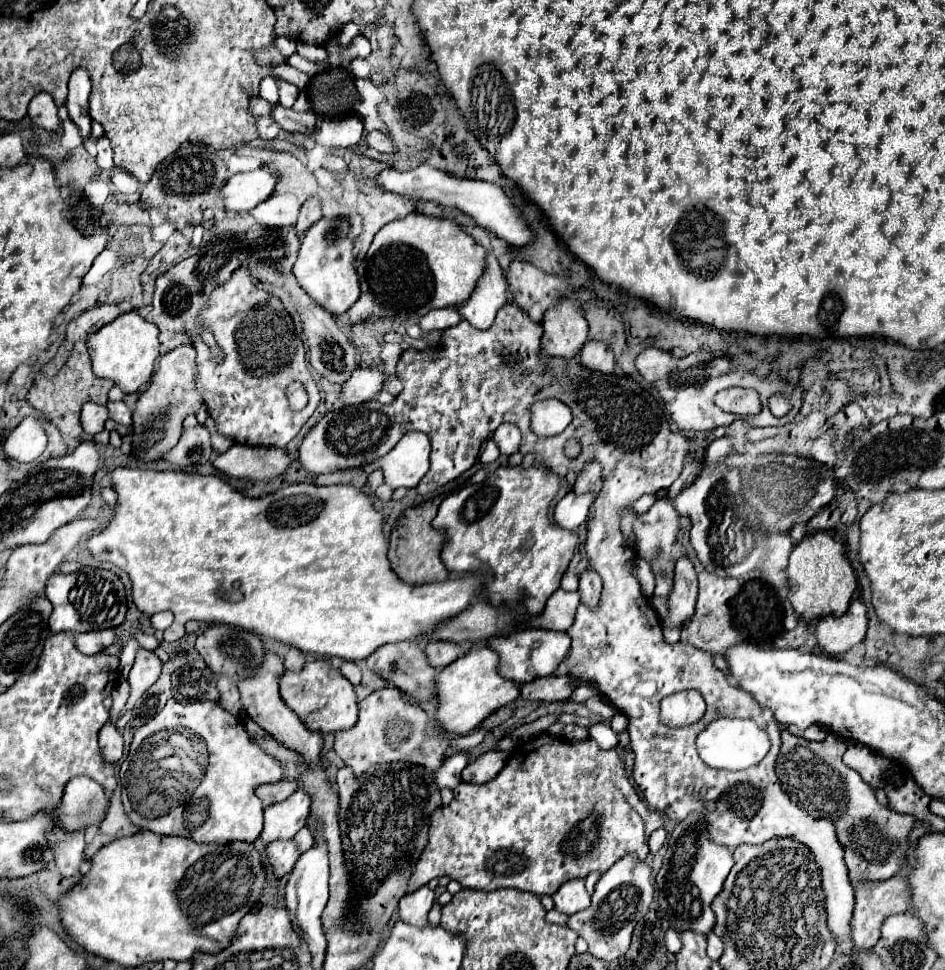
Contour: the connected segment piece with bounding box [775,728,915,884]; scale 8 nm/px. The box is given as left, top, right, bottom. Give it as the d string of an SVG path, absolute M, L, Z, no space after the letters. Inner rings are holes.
M781 730L781 752L777 756L777 776L783 792L809 816L831 818L837 828L837 838L845 848L849 878L857 882L879 882L895 876L907 854L907 836L915 824L911 814L899 814L877 802L875 790L849 768L841 758L847 750L847 740L829 732L821 742L809 742Z

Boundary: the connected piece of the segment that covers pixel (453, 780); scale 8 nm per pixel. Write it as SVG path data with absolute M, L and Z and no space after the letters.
M457 752L451 754L439 770L435 770L435 784L437 788L455 788L461 782L461 772L469 764L469 754L467 752Z

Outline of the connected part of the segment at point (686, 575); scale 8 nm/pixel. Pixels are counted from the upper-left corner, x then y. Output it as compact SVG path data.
M679 558L673 570L673 590L667 602L665 626L681 628L689 622L697 602L697 572L687 558Z

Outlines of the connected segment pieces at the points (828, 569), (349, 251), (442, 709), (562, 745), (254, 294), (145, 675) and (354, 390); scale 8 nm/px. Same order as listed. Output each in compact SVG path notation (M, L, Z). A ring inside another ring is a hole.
M815 532L793 548L787 566L787 580L791 606L805 622L813 622L823 616L843 616L857 588L857 578L845 556L843 542L837 540L831 532Z
M319 220L307 230L305 238L301 240L301 250L293 266L293 274L299 280L301 288L311 296L315 304L323 306L331 314L347 312L359 298L359 278L353 266L353 240L347 236L347 232L347 220Z
M475 646L465 656L443 668L437 678L437 726L449 734L467 734L475 730L489 714L505 704L511 704L519 696L519 686L505 680L497 672L499 656L489 646Z
M539 736L525 746L523 756L509 760L497 778L481 785L462 781L453 794L451 804L441 806L431 814L429 842L415 862L415 870L409 878L409 892L425 886L431 878L449 876L463 888L471 890L493 892L499 888L515 888L533 892L537 896L555 894L563 882L587 878L595 870L607 872L619 858L627 854L645 860L649 856L645 834L649 836L653 830L663 826L663 814L651 810L633 788L623 768L621 752L603 752L591 738L573 744L569 740Z
M241 266L229 282L215 288L205 308L199 312L199 324L215 336L225 352L225 360L213 366L209 348L195 336L195 388L201 392L217 432L233 438L237 444L285 448L311 418L321 398L317 382L307 368L303 342L283 304L259 288L249 270ZM293 380L303 382L309 392L309 404L301 412L293 412L285 396L285 388Z
M141 648L137 652L135 664L133 664L129 678L127 678L131 684L129 702L135 702L143 692L147 692L157 682L159 674L161 674L161 666L163 666L163 662L155 656L155 652L145 650L145 648Z
M357 368L343 384L339 400L343 406L357 406L373 400L383 390L383 372L379 368Z

